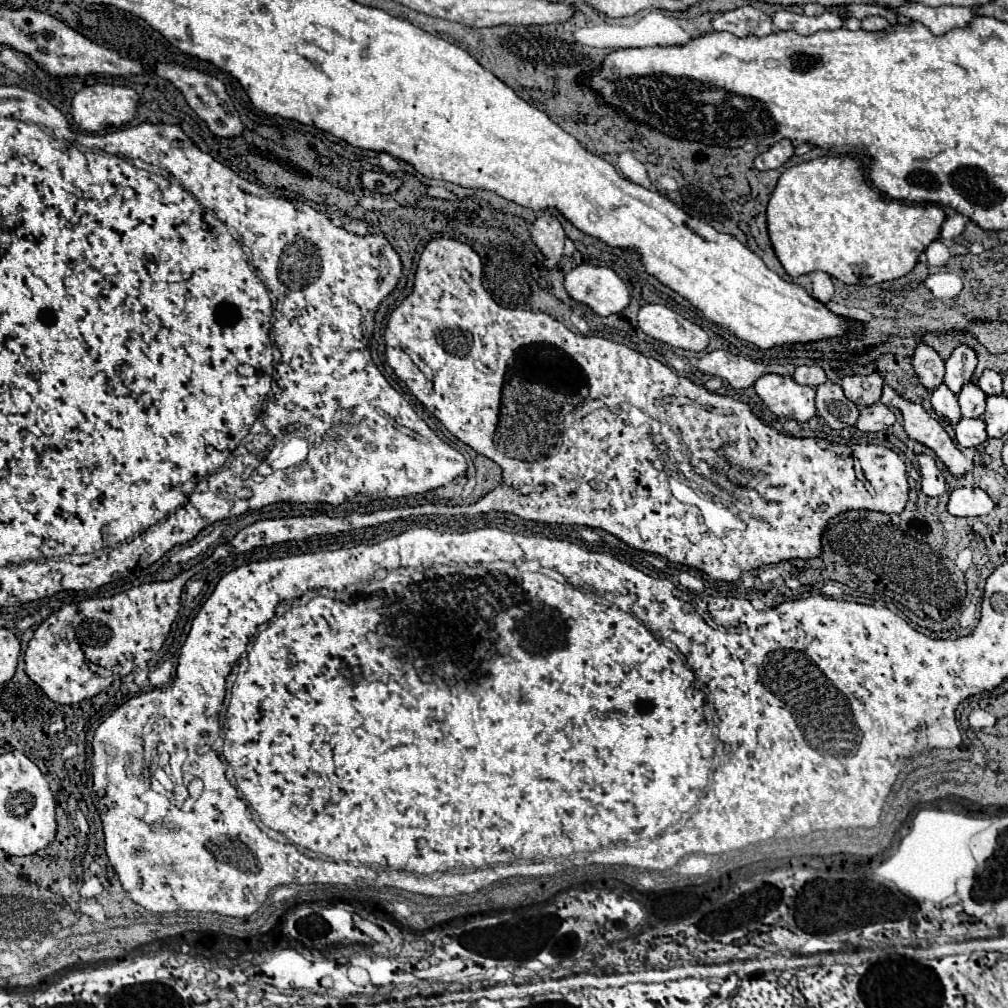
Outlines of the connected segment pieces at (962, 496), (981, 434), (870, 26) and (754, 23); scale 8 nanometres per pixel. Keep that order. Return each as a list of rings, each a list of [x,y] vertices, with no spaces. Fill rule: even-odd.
[[[961,487],[949,495],[947,511],[955,517],[981,517],[993,511],[993,501],[979,487]]]
[[[961,419],[955,425],[955,437],[961,447],[977,447],[987,439],[983,419]]]
[[[879,15],[865,17],[861,23],[863,23],[865,31],[881,31],[881,29],[885,29],[889,25],[889,21],[885,17],[879,17]]]
[[[751,5],[737,7],[733,11],[725,11],[725,13],[717,15],[715,19],[711,19],[711,27],[715,31],[727,31],[737,37],[747,37],[747,35],[765,37],[775,31],[771,15],[757,11]]]

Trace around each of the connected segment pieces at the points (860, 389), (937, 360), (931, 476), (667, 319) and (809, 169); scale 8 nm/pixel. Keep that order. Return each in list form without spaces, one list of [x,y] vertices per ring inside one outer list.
[[[851,375],[841,381],[843,393],[849,401],[853,401],[857,407],[869,407],[875,405],[881,397],[883,379],[881,375]]]
[[[919,345],[915,349],[915,355],[911,359],[913,369],[919,377],[919,381],[929,389],[937,389],[943,383],[943,373],[945,373],[945,365],[941,361],[941,357],[929,347],[929,345]]]
[[[917,455],[917,463],[921,473],[921,491],[929,497],[939,497],[947,493],[947,483],[935,461],[929,455]]]
[[[643,305],[639,309],[639,327],[649,337],[677,349],[703,351],[709,343],[709,337],[701,327],[683,319],[665,305]]]
[[[817,157],[785,169],[767,205],[767,231],[773,251],[789,277],[825,271],[843,283],[875,285],[899,279],[913,269],[917,257],[939,237],[945,213],[935,205],[909,205],[893,201],[865,185],[861,163],[853,157]]]

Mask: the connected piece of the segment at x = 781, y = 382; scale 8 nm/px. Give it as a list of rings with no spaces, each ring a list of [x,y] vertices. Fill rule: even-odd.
[[[763,375],[755,381],[759,399],[777,417],[805,423],[815,417],[815,389],[799,385],[793,377]]]

